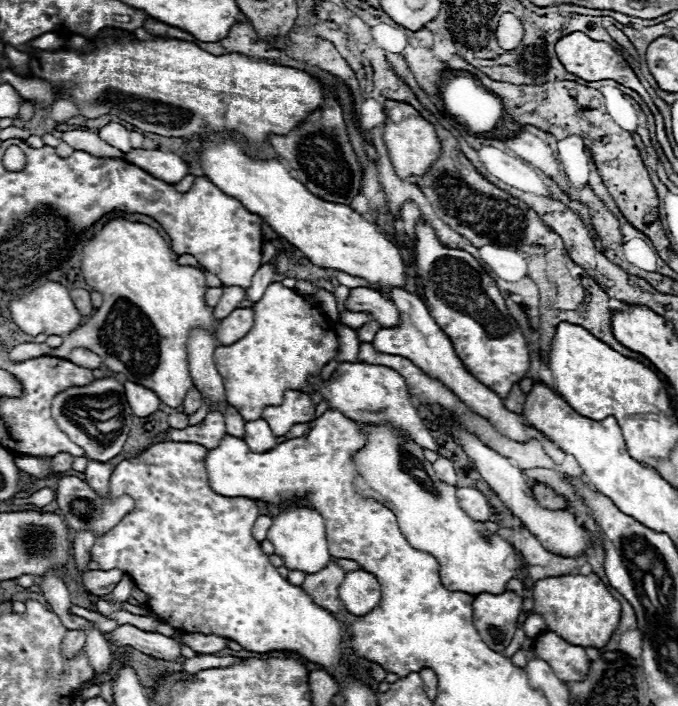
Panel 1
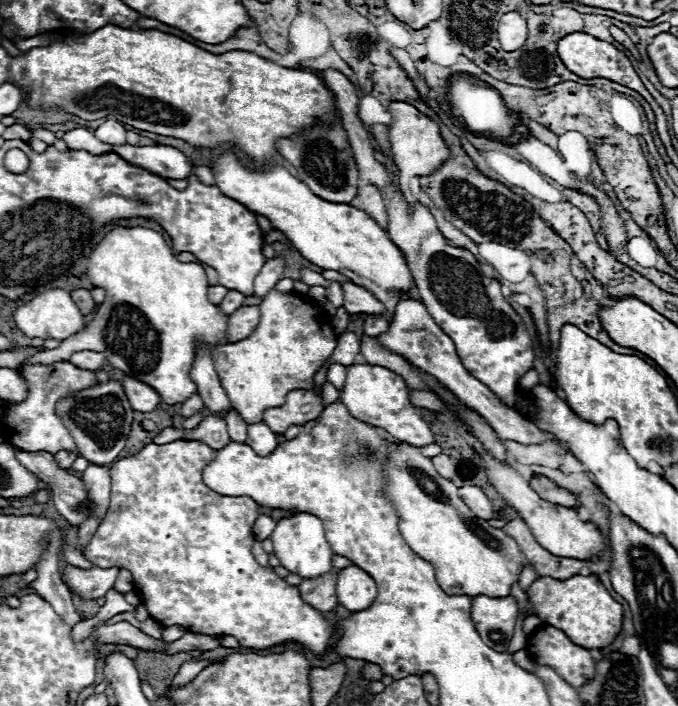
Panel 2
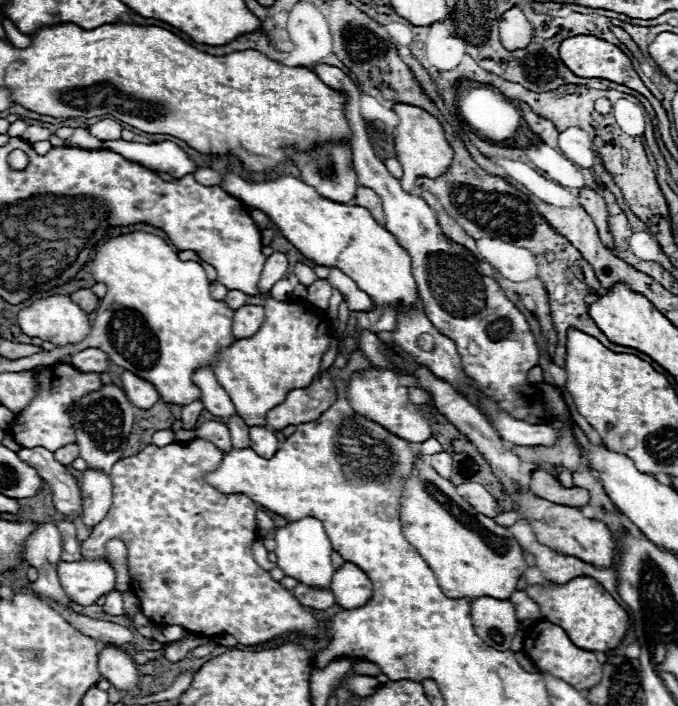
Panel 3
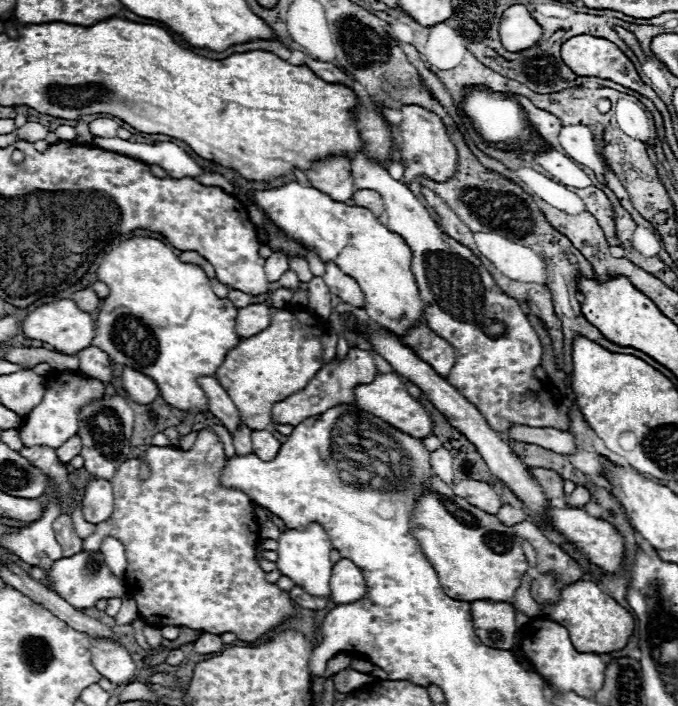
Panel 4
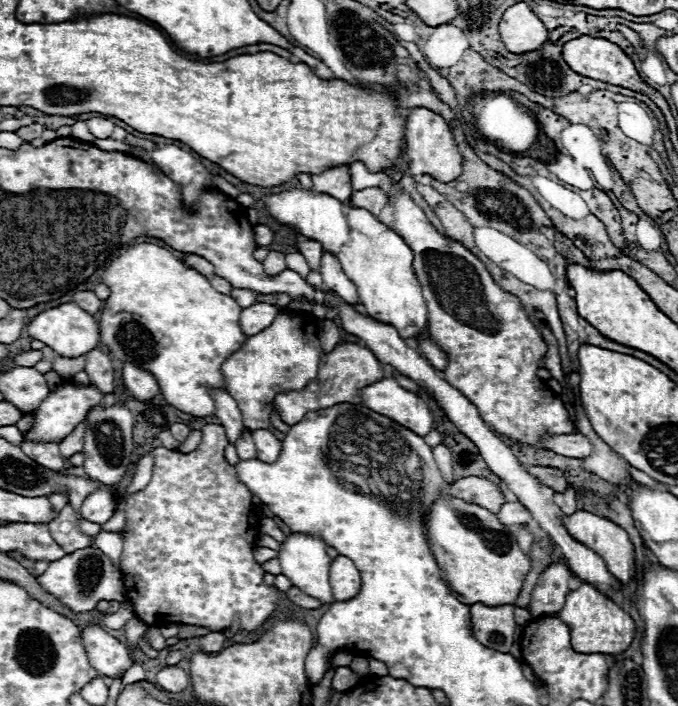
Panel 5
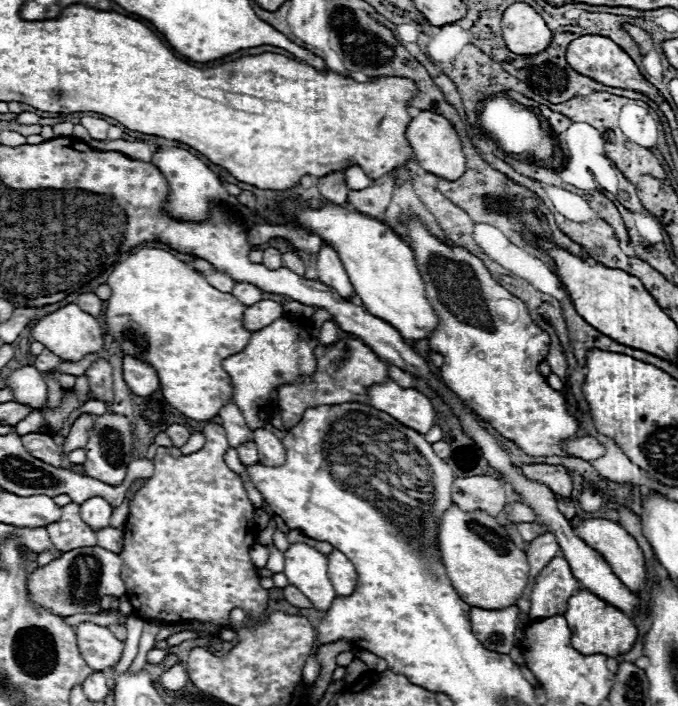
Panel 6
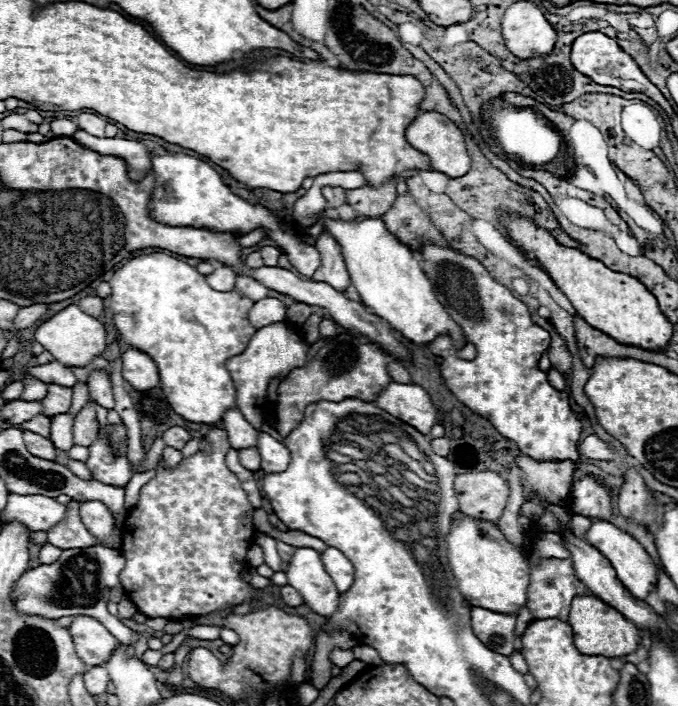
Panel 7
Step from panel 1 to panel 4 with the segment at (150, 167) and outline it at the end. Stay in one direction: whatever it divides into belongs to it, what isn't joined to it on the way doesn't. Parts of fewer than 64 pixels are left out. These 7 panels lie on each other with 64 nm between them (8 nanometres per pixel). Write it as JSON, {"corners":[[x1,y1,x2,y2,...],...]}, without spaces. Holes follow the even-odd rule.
{"corners":[[94,138,94,146,112,150,116,154,128,154,128,158,140,158,140,162,156,164,168,172,170,178,196,178,202,168,174,142,160,144,138,144,120,138]]}

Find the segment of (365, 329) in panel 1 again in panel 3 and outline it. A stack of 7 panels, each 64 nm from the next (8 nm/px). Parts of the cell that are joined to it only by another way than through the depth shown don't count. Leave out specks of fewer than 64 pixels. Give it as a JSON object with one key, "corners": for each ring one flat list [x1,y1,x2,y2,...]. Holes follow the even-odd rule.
{"corners":[[226,170,222,190,240,198,250,208,262,210,274,226,312,262,326,268,338,268,350,276,366,294,370,294,374,308,370,314,370,332,392,332,396,328,396,308,416,304,416,282,410,272,410,256,398,246,396,238,380,226,366,208,332,202,320,196,312,186,294,176,276,176,266,180,250,180,234,170]]}

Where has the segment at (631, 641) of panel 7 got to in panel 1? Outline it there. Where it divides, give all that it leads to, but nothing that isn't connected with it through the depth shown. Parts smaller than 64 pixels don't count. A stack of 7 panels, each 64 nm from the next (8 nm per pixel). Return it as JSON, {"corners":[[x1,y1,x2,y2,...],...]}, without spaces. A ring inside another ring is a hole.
{"corners":[[550,576,534,584,534,612,542,614,548,630,560,634,576,646,602,648,610,640,620,620,620,602,608,592,600,576]]}

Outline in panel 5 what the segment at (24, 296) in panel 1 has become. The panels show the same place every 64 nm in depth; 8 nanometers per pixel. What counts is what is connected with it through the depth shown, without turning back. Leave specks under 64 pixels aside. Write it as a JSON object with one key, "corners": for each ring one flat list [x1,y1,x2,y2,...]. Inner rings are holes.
{"corners":[[66,302,66,304,60,304,56,308,36,314,28,322,28,334,30,334,30,338,48,344,58,356,66,356,66,358,78,358,78,356,90,352,92,348,98,348,98,338,100,338,98,322,94,320,94,316,84,312,74,302]]}

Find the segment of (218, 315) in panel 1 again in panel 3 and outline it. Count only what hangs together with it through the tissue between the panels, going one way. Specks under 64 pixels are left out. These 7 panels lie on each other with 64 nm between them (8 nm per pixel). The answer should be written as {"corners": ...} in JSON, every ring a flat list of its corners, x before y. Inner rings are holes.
{"corners":[[230,290,228,294,226,294,226,298,224,298,224,302,228,304,228,308,232,308,232,310,238,310,240,306,244,306,246,304,246,294,244,292,238,292,238,290]]}

